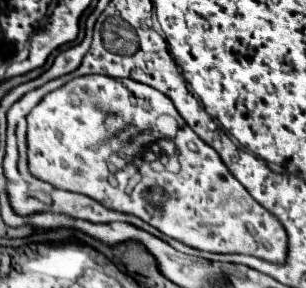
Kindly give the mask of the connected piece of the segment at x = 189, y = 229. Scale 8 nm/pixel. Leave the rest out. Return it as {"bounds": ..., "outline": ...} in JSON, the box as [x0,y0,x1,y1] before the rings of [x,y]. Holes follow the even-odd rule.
{"bounds":[26,74,288,264],"outline":[[[86,74],[86,76],[74,78],[74,80],[66,82],[64,86],[56,88],[54,92],[46,94],[46,98],[42,98],[42,102],[38,102],[38,106],[34,106],[34,110],[30,110],[26,120],[28,120],[28,134],[26,134],[28,170],[38,180],[44,180],[58,190],[68,190],[68,192],[78,192],[78,194],[90,196],[96,202],[102,202],[102,206],[106,206],[110,210],[138,216],[146,224],[160,230],[162,234],[166,234],[186,246],[204,250],[204,252],[220,252],[220,254],[236,252],[236,254],[250,254],[250,256],[256,256],[256,258],[272,262],[272,264],[286,262],[288,234],[280,226],[280,220],[274,214],[270,214],[268,210],[264,210],[244,190],[244,186],[224,166],[218,152],[192,132],[192,128],[176,112],[172,100],[166,98],[156,88],[150,88],[140,82],[132,82],[130,78],[116,80],[110,76]],[[159,114],[174,116],[180,126],[180,130],[174,138],[174,143],[178,148],[178,162],[180,162],[178,172],[160,170],[160,174],[156,174],[156,170],[148,170],[146,166],[142,168],[142,162],[134,162],[134,160],[140,160],[140,156],[128,154],[130,150],[126,146],[120,146],[120,148],[108,146],[108,140],[118,130],[122,130],[130,124],[136,126],[138,134],[144,130],[148,130],[148,132],[154,130],[153,119],[156,119]],[[188,142],[194,142],[198,146],[198,152],[192,152],[188,148]]]}

